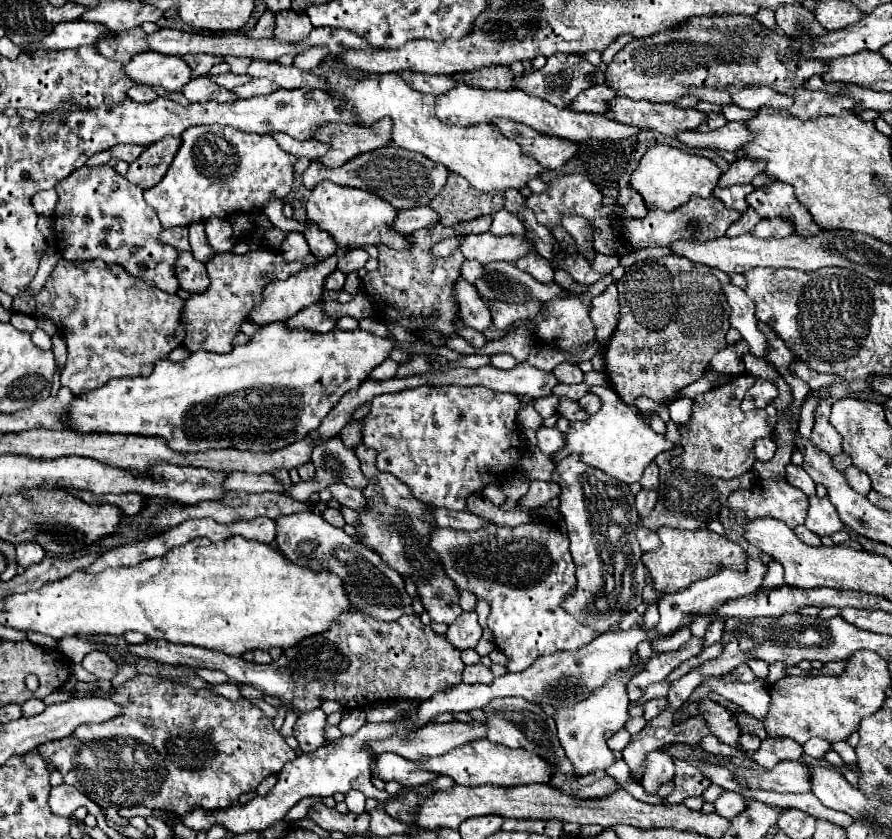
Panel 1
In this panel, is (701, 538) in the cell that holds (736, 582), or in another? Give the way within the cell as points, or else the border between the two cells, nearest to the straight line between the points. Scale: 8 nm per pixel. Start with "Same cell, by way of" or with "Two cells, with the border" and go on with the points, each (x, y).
Two cells, with the border (661, 594), (675, 593), (686, 589), (694, 581), (707, 579), (719, 573), (722, 569), (728, 568), (744, 572), (747, 569), (749, 558)

